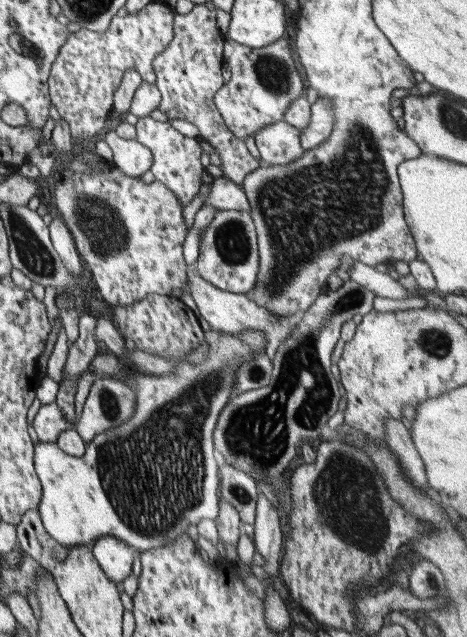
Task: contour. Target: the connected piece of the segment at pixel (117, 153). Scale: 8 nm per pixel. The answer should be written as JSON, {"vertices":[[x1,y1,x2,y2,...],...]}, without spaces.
{"vertices":[[109,126,102,136,112,149,114,155,112,163,125,175,141,177,151,169,153,156,148,147,136,140,125,140,118,137,113,128]]}

